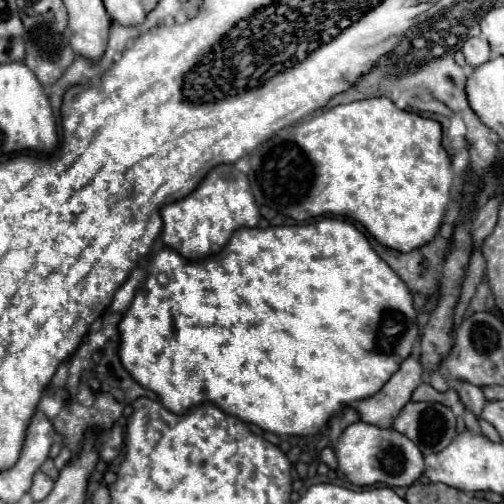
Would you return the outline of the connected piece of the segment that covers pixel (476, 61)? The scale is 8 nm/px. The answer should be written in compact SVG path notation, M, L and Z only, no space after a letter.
M469 38L463 46L463 54L465 54L467 66L471 66L471 68L477 68L491 60L489 42L485 42L483 38Z

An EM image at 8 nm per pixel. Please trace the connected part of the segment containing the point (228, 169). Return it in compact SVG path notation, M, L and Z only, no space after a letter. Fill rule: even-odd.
M221 164L213 168L189 196L163 206L161 218L163 244L171 250L177 250L187 260L201 260L219 254L237 228L257 226L259 208L249 190L249 180L245 174L231 164Z

